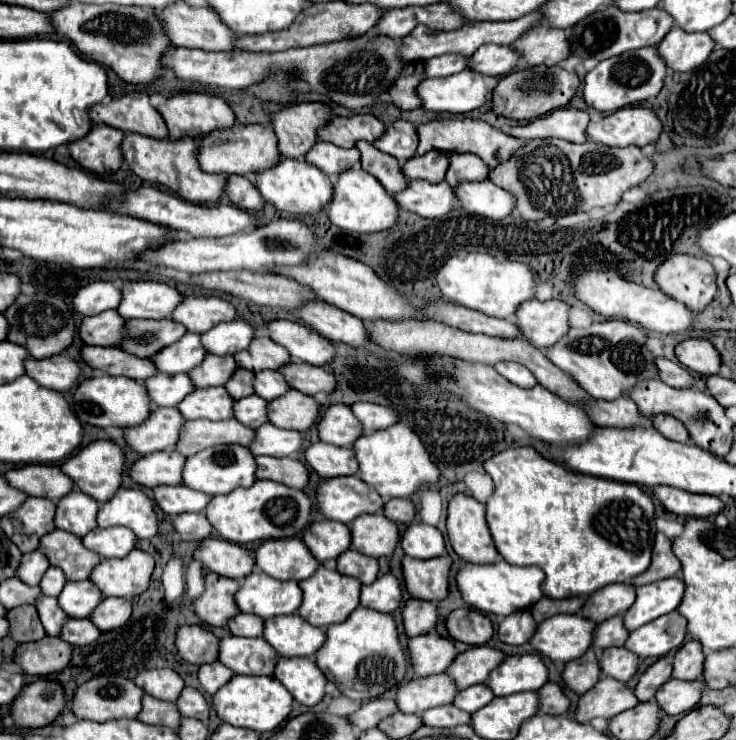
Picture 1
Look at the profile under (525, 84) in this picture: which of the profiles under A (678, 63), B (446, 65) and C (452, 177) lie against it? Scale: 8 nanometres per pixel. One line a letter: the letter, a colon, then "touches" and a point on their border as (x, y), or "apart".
A: apart
B: apart
C: apart

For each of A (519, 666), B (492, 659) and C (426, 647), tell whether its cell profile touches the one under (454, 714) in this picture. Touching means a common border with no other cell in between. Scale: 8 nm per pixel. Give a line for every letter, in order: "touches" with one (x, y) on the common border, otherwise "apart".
A: apart
B: apart
C: apart

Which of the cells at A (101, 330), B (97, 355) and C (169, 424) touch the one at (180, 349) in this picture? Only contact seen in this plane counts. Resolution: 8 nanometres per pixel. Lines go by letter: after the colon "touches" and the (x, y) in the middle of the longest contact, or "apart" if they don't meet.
A: apart
B: touches (156, 365)
C: apart

